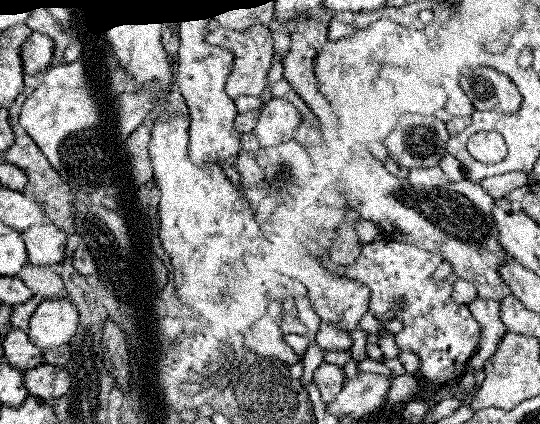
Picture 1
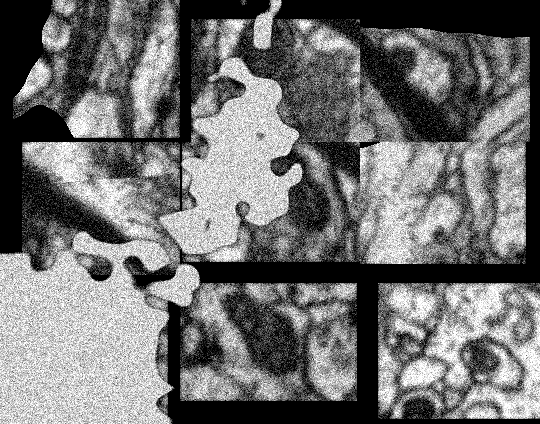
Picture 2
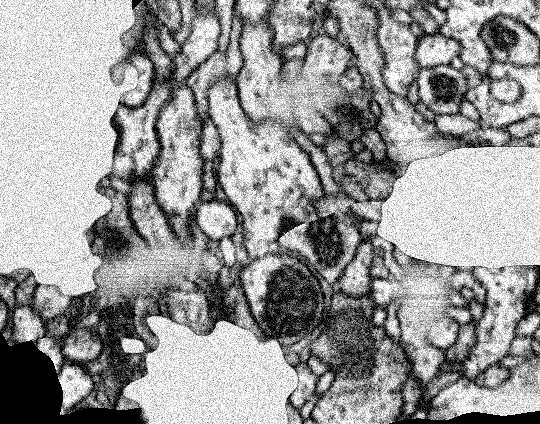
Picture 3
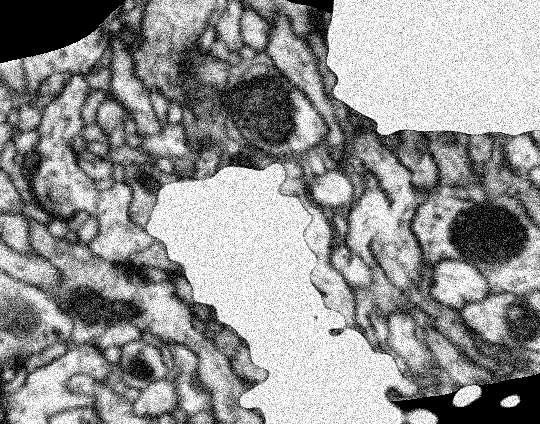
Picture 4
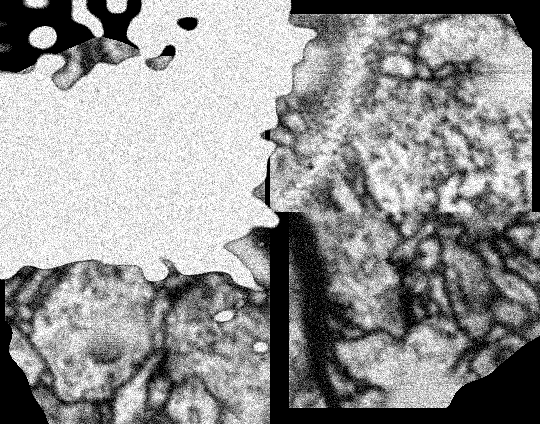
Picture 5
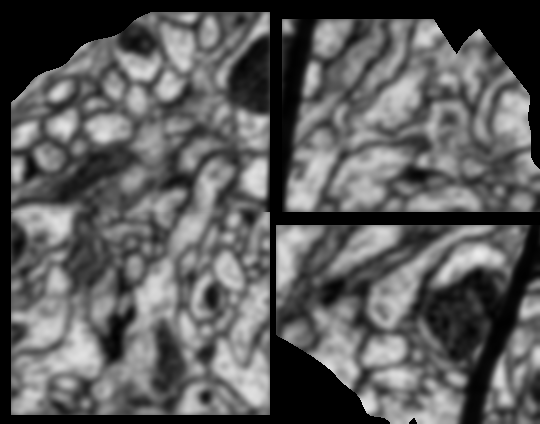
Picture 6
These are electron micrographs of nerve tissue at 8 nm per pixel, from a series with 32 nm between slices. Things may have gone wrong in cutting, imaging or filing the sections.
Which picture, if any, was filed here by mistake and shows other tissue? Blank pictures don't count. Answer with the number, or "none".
5

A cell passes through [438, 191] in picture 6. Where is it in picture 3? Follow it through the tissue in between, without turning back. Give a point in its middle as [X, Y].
[327, 58]

